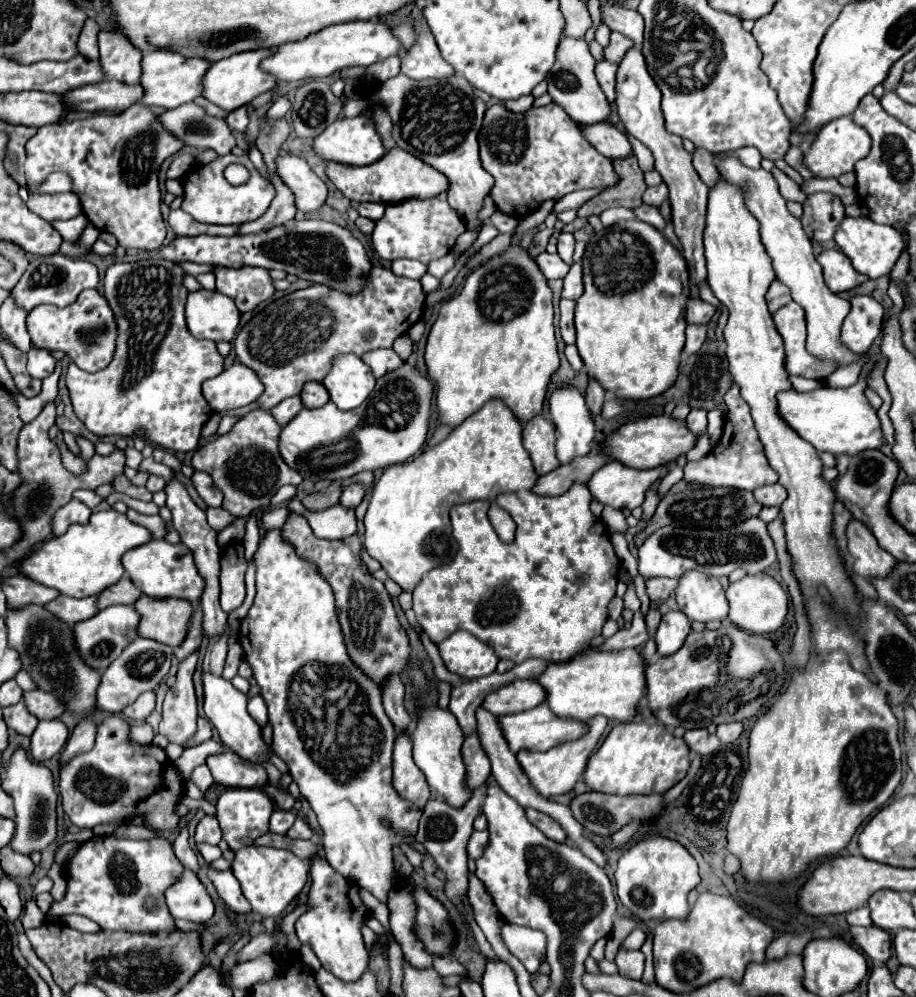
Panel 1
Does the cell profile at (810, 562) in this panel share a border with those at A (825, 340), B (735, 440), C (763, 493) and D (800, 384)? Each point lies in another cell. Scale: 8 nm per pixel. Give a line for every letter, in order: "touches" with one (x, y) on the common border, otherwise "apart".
A: touches (755, 218)
B: touches (757, 430)
C: touches (785, 490)
D: touches (789, 381)

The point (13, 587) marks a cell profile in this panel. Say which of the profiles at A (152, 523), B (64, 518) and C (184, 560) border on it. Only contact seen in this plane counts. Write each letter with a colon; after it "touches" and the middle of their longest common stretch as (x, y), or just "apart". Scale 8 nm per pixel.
A: apart
B: apart
C: apart

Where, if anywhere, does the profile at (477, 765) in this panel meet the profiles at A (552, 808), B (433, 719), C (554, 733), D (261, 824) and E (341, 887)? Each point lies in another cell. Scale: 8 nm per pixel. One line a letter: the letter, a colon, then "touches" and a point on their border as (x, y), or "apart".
A: touches (485, 752)
B: touches (465, 764)
C: apart
D: apart
E: apart

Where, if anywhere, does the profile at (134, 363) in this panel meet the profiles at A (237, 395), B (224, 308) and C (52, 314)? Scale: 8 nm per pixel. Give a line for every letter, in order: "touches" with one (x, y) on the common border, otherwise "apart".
A: touches (203, 393)
B: touches (187, 325)
C: touches (115, 341)

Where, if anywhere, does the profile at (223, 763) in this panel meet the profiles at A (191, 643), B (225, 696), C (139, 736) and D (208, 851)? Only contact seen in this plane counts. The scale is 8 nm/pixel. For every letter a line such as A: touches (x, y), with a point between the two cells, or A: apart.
A: apart
B: touches (241, 757)
C: apart
D: apart

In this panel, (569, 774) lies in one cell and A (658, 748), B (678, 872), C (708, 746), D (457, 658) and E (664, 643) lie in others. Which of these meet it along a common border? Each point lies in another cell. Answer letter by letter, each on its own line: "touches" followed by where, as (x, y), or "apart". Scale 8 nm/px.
A: touches (586, 764)
B: apart
C: apart
D: apart
E: apart

